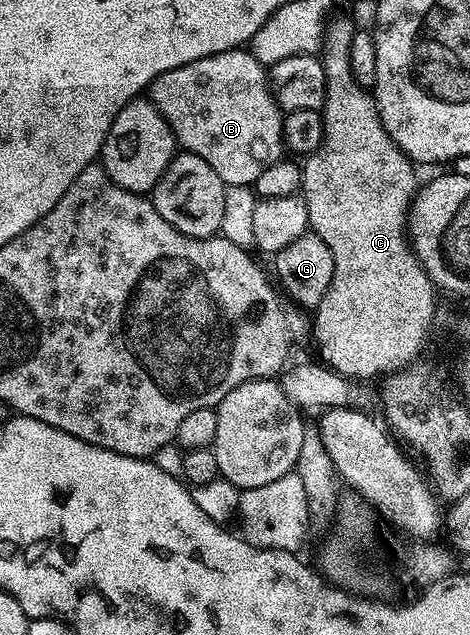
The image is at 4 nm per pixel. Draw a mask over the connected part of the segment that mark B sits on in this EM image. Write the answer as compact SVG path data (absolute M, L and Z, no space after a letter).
M232 48L223 54L211 54L195 62L187 62L187 66L177 66L153 80L147 96L171 126L178 145L184 151L203 158L227 186L252 186L263 170L282 159L281 150L285 143L283 109L277 104L266 65L256 60L252 51Z

